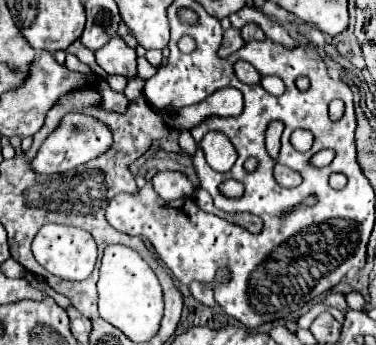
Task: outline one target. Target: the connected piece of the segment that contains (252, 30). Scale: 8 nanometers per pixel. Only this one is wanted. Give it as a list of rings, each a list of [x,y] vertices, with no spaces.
[[[247,24],[247,26],[241,28],[241,38],[243,38],[245,42],[251,42],[251,40],[263,40],[265,34],[263,34],[263,30],[261,30],[257,24]]]

